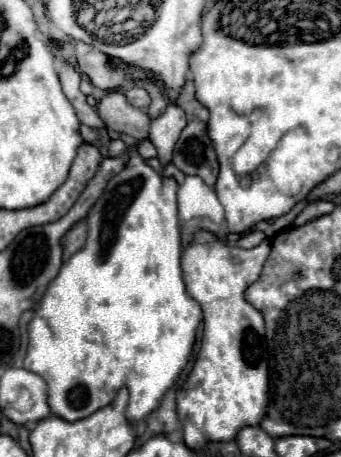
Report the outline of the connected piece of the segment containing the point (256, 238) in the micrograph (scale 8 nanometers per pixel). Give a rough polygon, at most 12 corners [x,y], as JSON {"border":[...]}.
{"border":[[252,231],[238,241],[240,247],[260,245],[266,235],[262,231]]}

